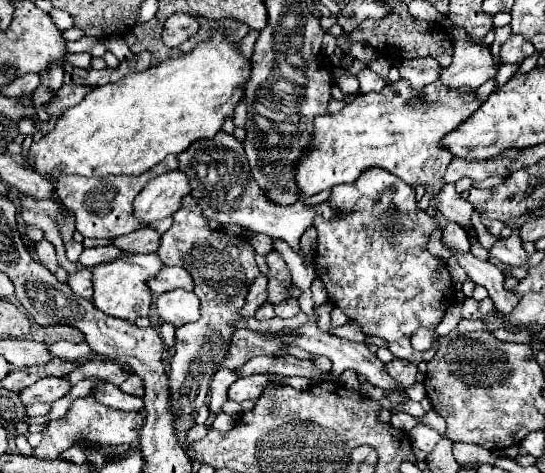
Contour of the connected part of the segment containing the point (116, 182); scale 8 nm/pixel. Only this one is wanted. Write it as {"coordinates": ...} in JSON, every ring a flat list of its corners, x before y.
{"coordinates":[[177,155,165,157,165,161,151,167,151,171,141,173,139,177,59,177,57,195,63,205,73,209,77,217,77,231,83,237,121,237,119,233,133,233,143,227,133,215,133,199,143,189,143,185,155,175,173,169,179,169]]}

